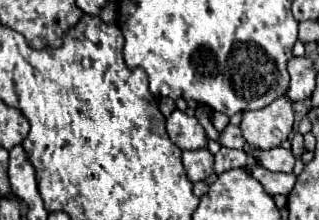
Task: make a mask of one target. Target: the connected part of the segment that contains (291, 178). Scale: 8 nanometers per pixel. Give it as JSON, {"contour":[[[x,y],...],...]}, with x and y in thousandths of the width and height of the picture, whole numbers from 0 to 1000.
{"contour":[[[774,750],[762,759],[787,805],[799,805],[843,886],[906,886],[906,868],[918,859],[925,832],[925,795],[918,786],[856,786],[856,777],[831,777],[831,759],[818,750]]]}

